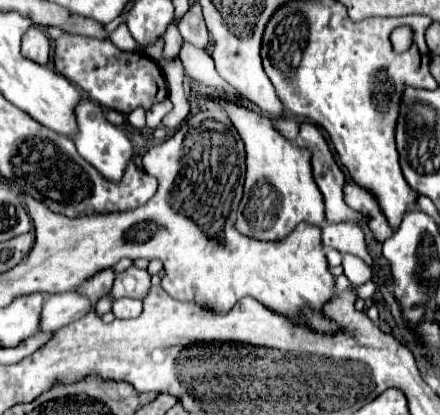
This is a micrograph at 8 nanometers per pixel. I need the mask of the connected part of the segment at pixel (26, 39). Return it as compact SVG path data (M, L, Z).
M31 26L23 36L21 52L25 54L25 58L31 58L37 64L47 64L49 52L51 52L51 44L49 44L47 34L41 28Z

